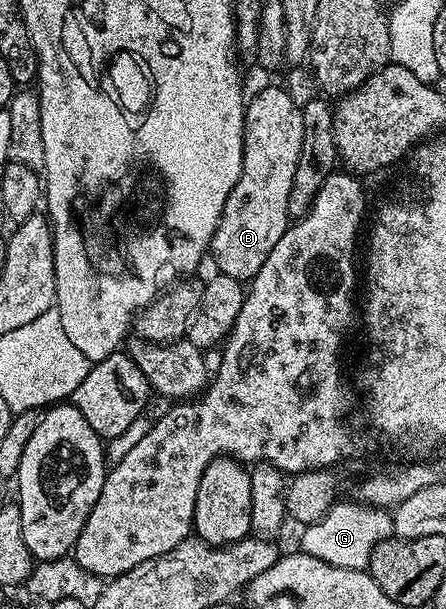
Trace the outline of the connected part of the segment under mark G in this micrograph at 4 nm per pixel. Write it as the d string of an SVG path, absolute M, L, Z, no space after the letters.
M352 500L342 501L334 502L323 518L302 530L300 548L328 564L366 570L376 545L393 535L393 516L386 508L369 507Z

